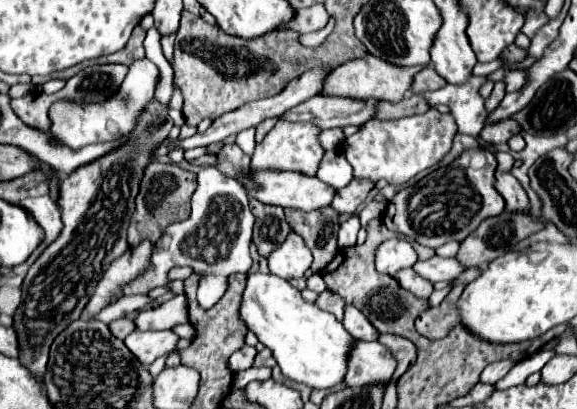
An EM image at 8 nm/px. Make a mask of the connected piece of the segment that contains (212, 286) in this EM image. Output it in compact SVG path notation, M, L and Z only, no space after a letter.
M205 167L197 175L197 191L191 197L191 215L185 221L173 223L165 229L161 239L153 245L153 265L137 281L123 289L123 295L145 295L153 287L163 287L167 283L167 273L171 267L191 267L199 277L197 300L203 309L213 307L225 291L227 281L235 273L247 275L251 271L251 229L253 213L249 209L249 195L245 187L233 177L223 175L217 167Z

